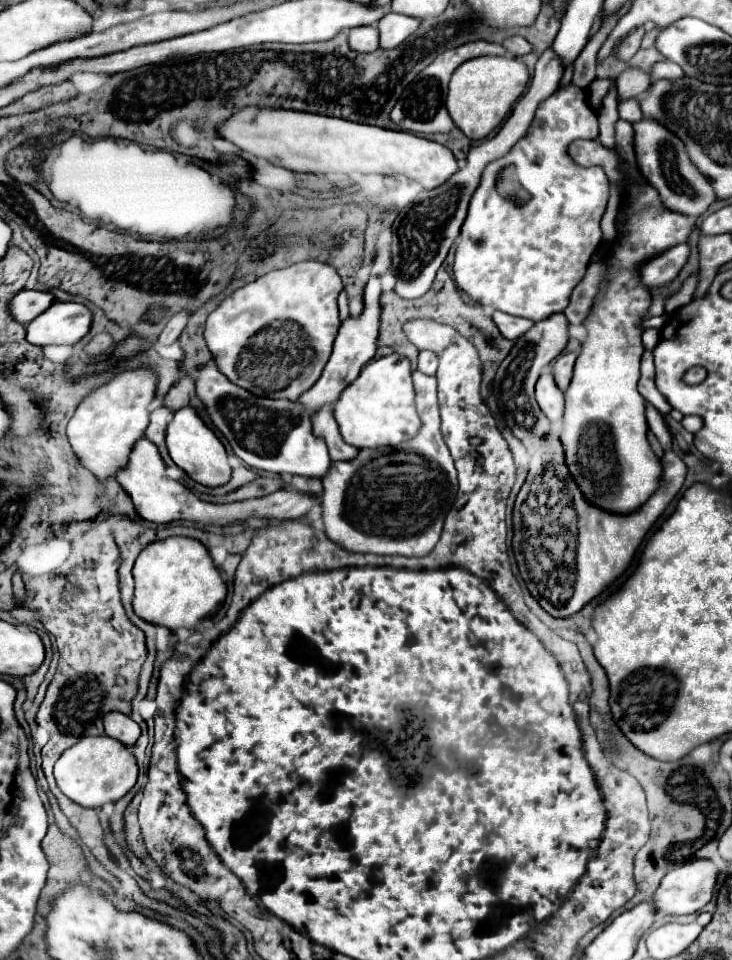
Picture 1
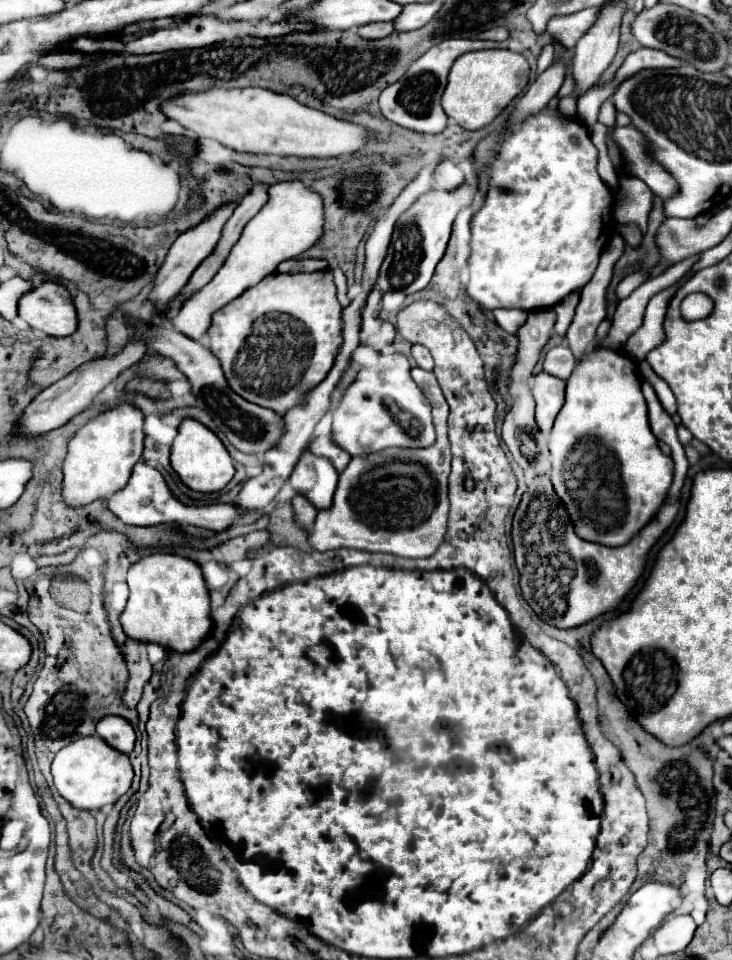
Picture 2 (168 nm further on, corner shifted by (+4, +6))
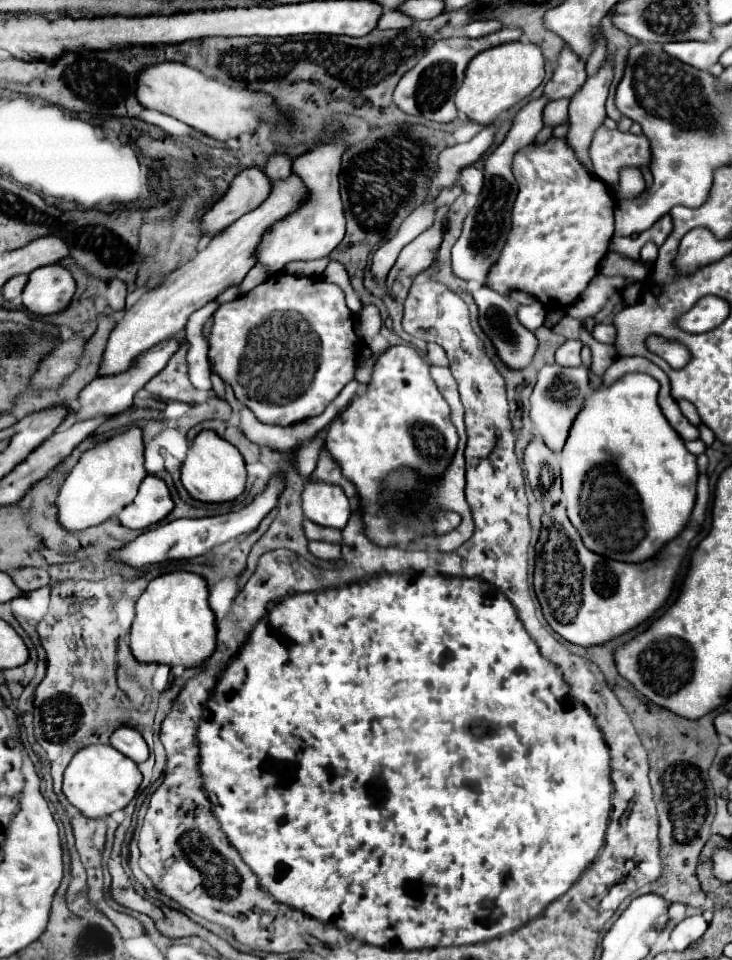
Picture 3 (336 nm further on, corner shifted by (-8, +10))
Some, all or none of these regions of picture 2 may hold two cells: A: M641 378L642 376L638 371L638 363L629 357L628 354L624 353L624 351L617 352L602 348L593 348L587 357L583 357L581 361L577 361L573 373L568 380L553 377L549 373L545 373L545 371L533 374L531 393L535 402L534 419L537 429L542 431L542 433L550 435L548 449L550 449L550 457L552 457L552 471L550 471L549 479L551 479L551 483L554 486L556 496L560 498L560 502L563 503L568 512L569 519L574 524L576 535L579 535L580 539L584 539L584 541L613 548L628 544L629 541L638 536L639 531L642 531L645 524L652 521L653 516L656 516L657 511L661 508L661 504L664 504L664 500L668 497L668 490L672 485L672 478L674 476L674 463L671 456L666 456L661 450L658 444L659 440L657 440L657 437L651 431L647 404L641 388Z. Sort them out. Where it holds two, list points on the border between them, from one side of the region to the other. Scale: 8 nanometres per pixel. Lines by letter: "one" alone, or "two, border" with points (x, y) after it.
A: two, border (567, 380), (564, 387), (563, 404), (557, 412), (549, 433)

